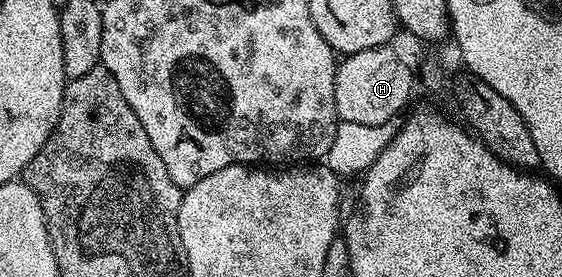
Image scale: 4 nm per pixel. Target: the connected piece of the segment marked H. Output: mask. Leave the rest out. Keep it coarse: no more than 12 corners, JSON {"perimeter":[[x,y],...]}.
{"perimeter":[[393,48],[345,56],[335,73],[337,118],[393,122],[414,85]]}

